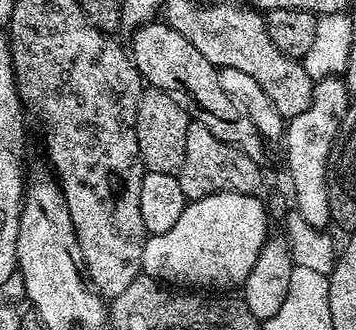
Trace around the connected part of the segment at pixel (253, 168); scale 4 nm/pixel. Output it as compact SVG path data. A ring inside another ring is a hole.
M189 122L186 129L186 157L182 161L182 169L178 172L185 200L201 199L223 191L253 194L260 183L260 166L257 160L246 157L242 149L226 141L218 141L218 137L214 137L214 133L206 129L206 125Z

